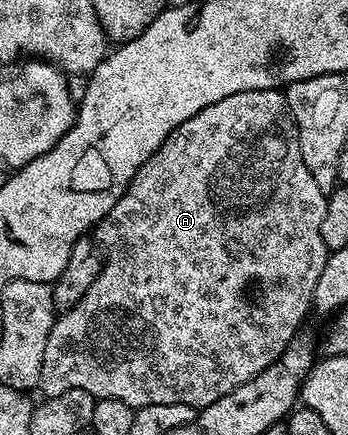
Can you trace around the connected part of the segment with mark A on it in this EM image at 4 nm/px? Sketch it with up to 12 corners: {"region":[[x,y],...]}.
{"region":[[282,89],[96,227],[41,392],[201,411],[299,336],[327,196]]}

